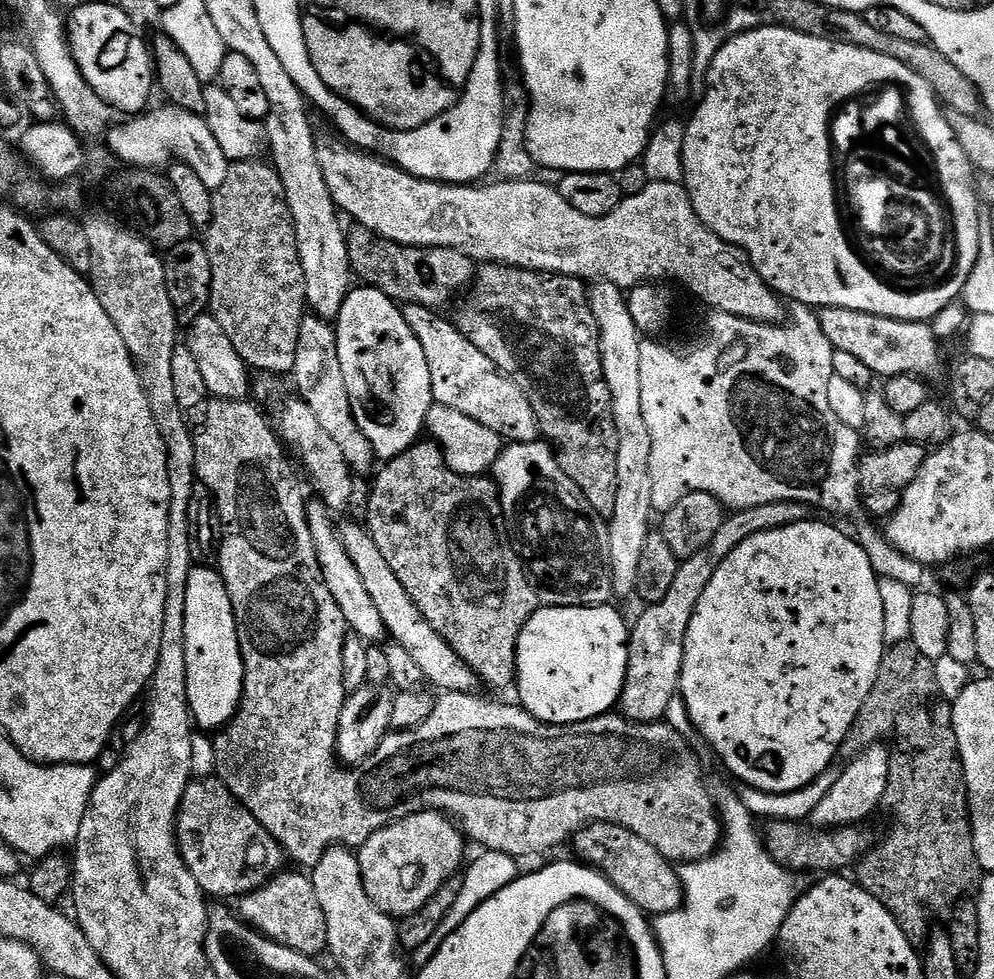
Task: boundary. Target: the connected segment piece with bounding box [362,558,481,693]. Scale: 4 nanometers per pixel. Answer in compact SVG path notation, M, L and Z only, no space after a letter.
M373 558L373 560L363 561L362 571L364 581L366 582L366 591L369 592L370 598L374 601L374 607L377 608L378 614L382 617L385 633L390 635L391 641L405 648L410 653L410 658L414 658L414 663L422 669L425 681L429 685L440 688L441 693L446 692L470 692L475 693L481 687L480 679L454 654L454 650L426 618L422 618L422 610L414 606L410 594L406 594L402 582L398 582L398 577L394 570L384 560Z

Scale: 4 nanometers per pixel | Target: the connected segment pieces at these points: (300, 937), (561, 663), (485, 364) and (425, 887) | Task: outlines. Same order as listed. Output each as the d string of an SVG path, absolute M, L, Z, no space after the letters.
M300 870L288 871L281 871L279 876L275 876L258 890L239 897L235 901L234 911L244 923L266 938L303 956L319 957L319 952L323 953L328 946L326 914L322 914L318 894L314 894L311 875Z
M611 603L592 604L588 608L537 607L536 613L526 622L526 626L518 638L518 646L516 647L516 690L518 700L531 716L538 718L544 724L577 724L578 722L593 720L599 716L609 715L617 707L620 701L620 695L624 692L626 670L628 669L630 624L629 621L624 621L624 616L618 609L612 607L613 605Z
M405 304L402 311L410 330L414 330L414 338L422 342L422 354L426 354L426 366L430 366L430 386L435 403L461 411L474 419L481 429L489 428L505 436L505 441L529 444L541 439L540 423L526 394L522 394L511 376L493 368L490 358L460 333L451 319L443 320L439 311L421 304Z
M415 812L376 831L358 849L362 882L366 886L366 894L370 894L370 902L374 902L378 911L393 918L403 918L414 914L424 906L427 900L434 898L436 891L450 877L461 871L465 863L464 844L466 845L464 833L443 812Z

